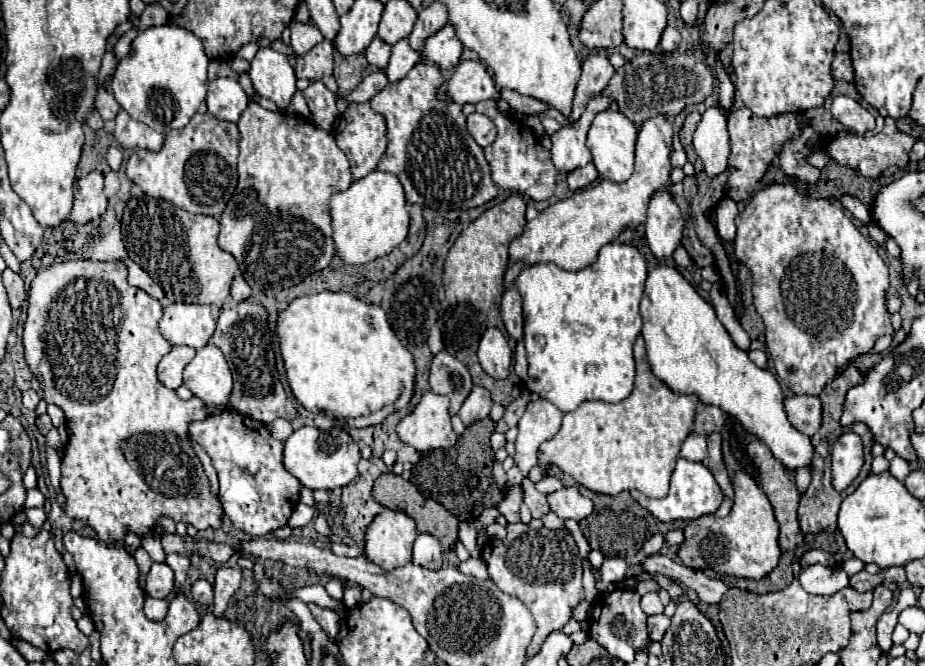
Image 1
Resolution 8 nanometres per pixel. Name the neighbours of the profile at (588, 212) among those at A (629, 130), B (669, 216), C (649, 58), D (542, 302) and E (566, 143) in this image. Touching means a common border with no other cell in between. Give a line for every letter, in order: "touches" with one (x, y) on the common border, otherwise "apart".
A: touches (633, 166)
B: touches (649, 201)
C: touches (654, 117)
D: touches (568, 269)
E: apart

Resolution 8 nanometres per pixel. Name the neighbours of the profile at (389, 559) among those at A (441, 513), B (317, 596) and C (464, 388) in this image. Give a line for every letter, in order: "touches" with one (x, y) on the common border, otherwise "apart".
A: touches (404, 513)
B: apart
C: apart

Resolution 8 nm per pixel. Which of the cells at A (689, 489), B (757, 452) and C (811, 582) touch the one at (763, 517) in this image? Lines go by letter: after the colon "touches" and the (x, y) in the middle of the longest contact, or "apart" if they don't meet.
A: touches (700, 515)
B: touches (774, 516)
C: apart

